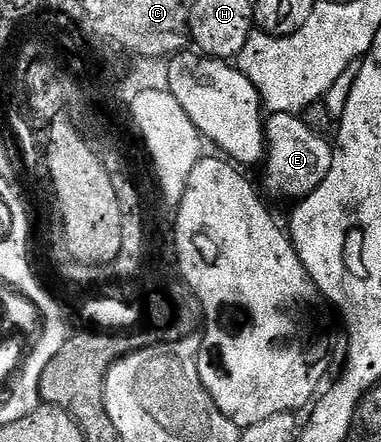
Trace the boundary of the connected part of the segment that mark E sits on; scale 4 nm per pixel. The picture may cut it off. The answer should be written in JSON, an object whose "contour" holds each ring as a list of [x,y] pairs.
{"contour":[[[271,112],[264,125],[264,137],[266,154],[262,160],[262,191],[265,196],[299,201],[306,198],[318,185],[322,185],[326,173],[330,173],[333,144],[325,136],[311,131],[299,114]]]}

